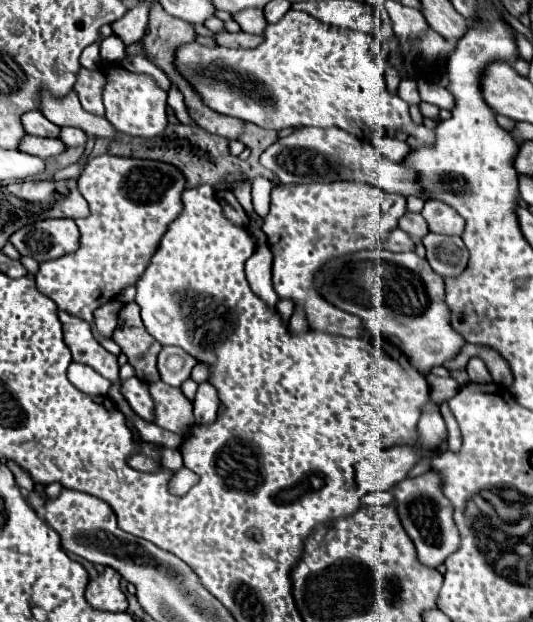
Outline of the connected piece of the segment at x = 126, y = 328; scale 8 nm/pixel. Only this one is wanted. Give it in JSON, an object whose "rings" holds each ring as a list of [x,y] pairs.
{"rings":[[[135,301],[125,303],[117,315],[117,327],[111,339],[127,355],[127,363],[135,369],[135,377],[145,383],[159,381],[157,355],[161,345],[147,333],[139,317],[139,307]]]}

